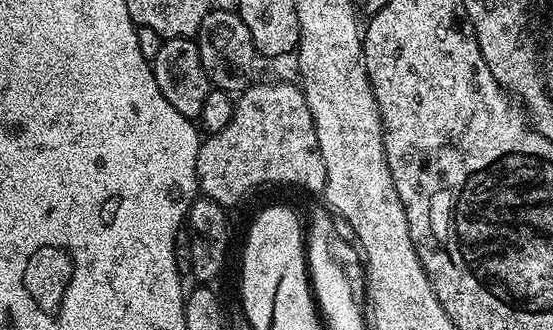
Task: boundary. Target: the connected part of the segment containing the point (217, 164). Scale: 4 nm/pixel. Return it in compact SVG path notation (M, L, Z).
M279 81L276 85L248 84L238 94L233 119L229 119L229 127L220 133L212 133L200 144L197 155L197 179L199 193L226 206L243 192L243 189L264 178L286 178L287 181L302 182L312 188L325 187L325 159L321 159L321 147L317 143L317 131L313 123L313 115L307 106L307 100L298 84L290 85L287 81Z

